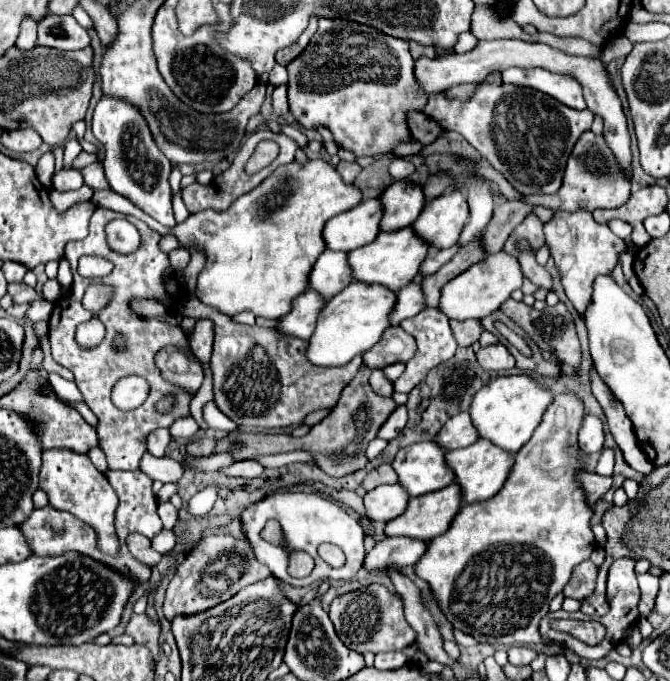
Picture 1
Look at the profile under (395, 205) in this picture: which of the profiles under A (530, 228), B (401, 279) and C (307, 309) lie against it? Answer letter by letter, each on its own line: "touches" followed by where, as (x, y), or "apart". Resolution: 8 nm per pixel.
A: apart
B: touches (396, 229)
C: apart

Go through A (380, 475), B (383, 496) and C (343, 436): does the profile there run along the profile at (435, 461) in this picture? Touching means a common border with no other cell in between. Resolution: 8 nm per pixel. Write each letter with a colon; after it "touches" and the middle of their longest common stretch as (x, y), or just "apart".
A: touches (395, 471)
B: touches (405, 489)
C: apart

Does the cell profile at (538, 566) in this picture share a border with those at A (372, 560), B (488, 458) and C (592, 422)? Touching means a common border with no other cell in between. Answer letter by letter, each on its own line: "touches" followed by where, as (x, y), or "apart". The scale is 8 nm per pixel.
A: touches (423, 554)
B: touches (499, 490)
C: touches (578, 435)

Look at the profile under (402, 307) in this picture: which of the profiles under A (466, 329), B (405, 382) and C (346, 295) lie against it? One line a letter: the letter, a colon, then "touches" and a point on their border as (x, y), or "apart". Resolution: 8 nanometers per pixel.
A: apart
B: touches (413, 316)
C: touches (393, 310)

